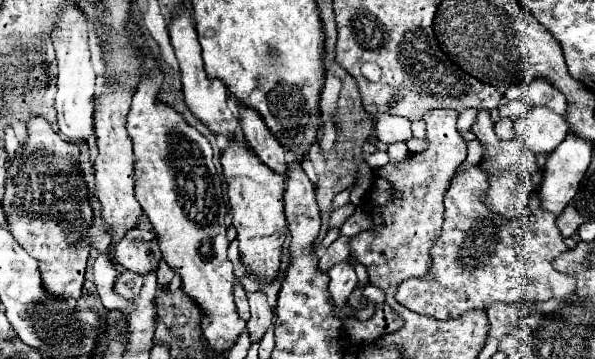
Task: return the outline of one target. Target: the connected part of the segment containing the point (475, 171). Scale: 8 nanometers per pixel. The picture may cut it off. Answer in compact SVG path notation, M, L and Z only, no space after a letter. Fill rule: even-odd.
M471 165L455 173L451 187L445 195L443 231L435 247L431 249L433 255L431 275L425 281L407 279L405 283L401 283L395 295L401 305L421 315L431 315L435 319L455 319L469 309L487 309L495 301L505 301L505 303L513 303L521 299L565 301L569 299L569 295L575 293L575 279L567 273L555 271L551 265L553 259L567 249L567 245L555 225L555 215L541 211L539 193L529 191L523 201L517 201L515 219L503 219L501 215L493 213L485 205L483 195L487 195L487 191L489 191L489 177L481 165Z

